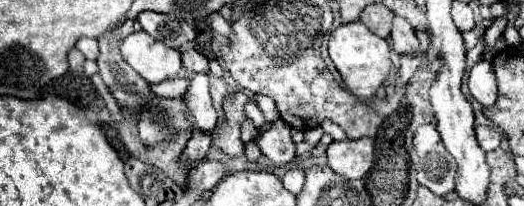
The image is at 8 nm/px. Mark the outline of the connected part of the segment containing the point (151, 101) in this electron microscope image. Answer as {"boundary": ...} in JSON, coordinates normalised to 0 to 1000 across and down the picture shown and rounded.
{"boundary":[[[239,102],[235,121],[227,121],[223,141],[200,160],[189,180],[189,277],[185,277],[185,316],[189,316],[189,364],[197,383],[197,403],[208,422],[212,461],[223,481],[227,519],[250,539],[261,568],[261,617],[265,617],[265,665],[277,704],[300,704],[311,694],[319,675],[326,675],[334,646],[342,636],[376,636],[376,597],[368,578],[368,549],[357,529],[353,510],[353,471],[338,471],[338,481],[307,481],[300,471],[284,413],[261,374],[261,354],[235,296],[227,218],[235,209],[235,189],[254,160],[254,112],[258,102]]]}

